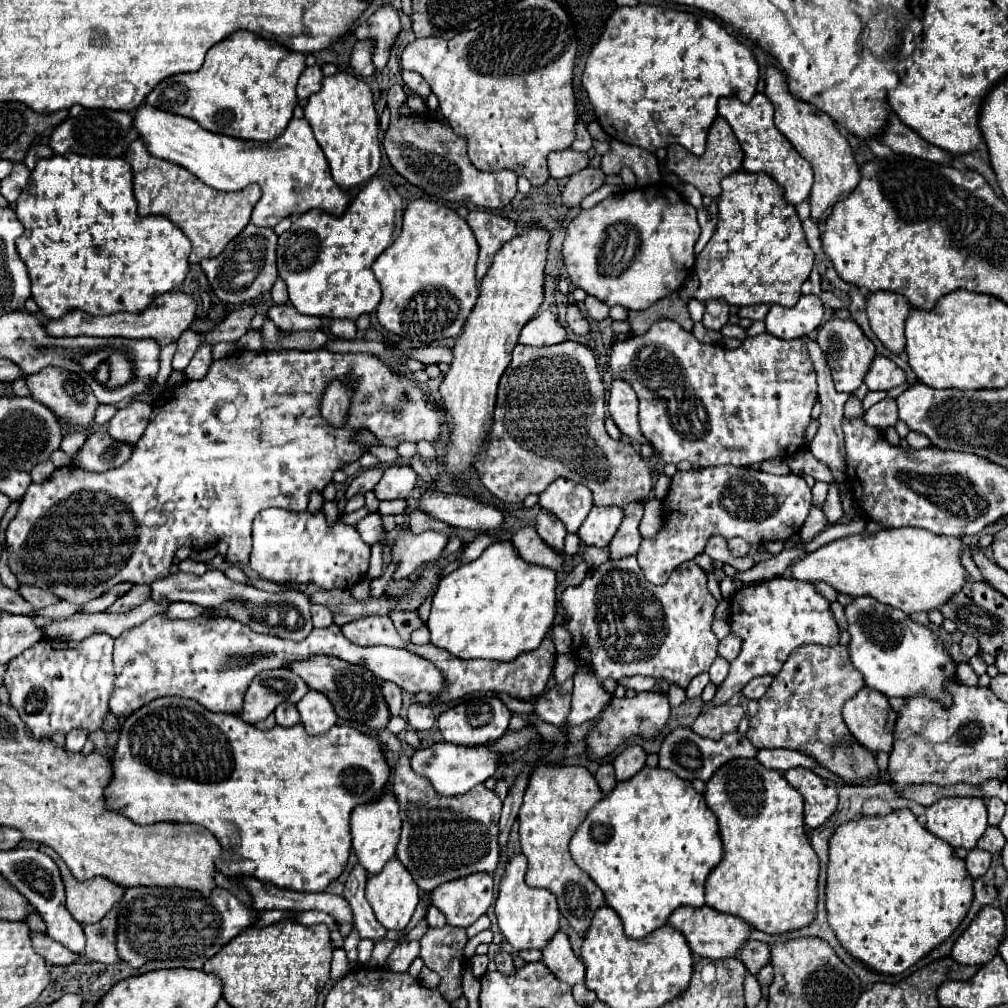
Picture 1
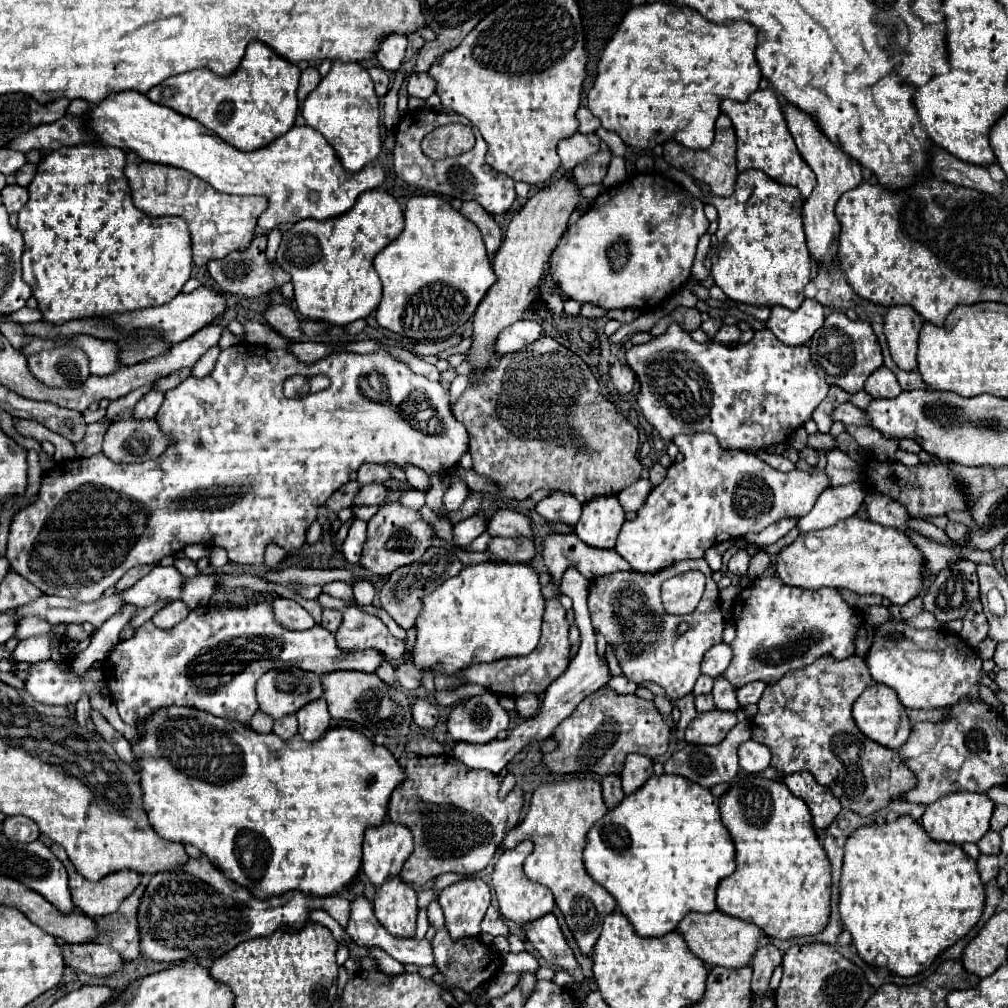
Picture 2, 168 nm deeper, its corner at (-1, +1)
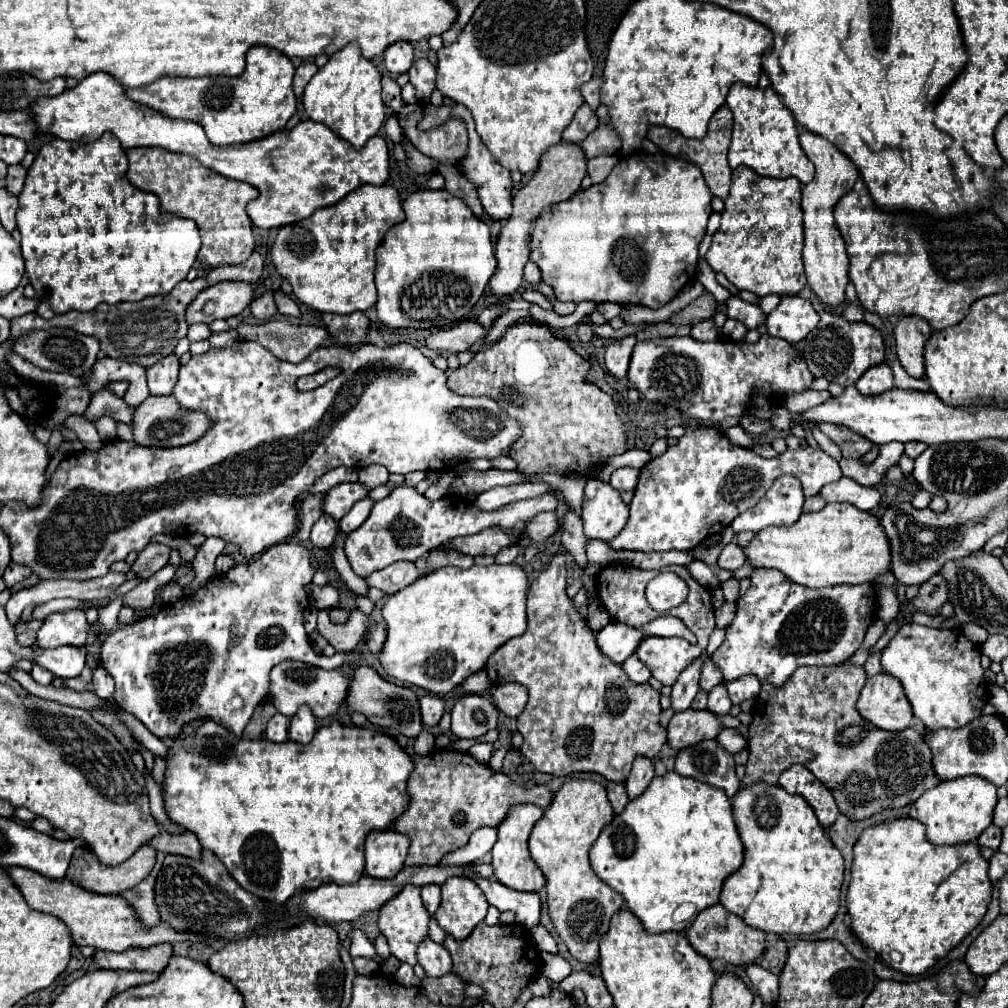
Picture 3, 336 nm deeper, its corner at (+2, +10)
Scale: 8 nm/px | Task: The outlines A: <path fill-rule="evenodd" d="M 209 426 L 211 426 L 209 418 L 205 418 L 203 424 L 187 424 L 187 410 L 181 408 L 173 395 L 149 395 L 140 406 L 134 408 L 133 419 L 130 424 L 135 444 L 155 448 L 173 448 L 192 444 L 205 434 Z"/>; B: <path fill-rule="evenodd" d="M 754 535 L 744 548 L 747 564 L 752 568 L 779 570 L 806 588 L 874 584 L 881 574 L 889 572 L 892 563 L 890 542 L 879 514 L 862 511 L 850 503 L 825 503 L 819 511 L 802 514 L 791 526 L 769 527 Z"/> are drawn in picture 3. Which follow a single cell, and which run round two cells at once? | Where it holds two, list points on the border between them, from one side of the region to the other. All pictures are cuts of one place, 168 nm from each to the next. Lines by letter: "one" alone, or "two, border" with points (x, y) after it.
A: one
B: one

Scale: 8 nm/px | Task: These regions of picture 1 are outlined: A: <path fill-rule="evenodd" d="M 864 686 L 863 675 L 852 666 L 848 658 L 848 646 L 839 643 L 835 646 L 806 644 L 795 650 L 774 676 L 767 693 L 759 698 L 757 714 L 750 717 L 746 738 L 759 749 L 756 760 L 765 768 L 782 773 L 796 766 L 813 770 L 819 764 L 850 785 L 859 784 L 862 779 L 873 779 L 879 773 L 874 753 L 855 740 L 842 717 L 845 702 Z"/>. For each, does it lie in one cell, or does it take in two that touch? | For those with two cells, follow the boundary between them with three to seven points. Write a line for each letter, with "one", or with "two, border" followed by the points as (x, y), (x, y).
A: two, border (759, 749), (788, 747), (805, 752), (818, 763)

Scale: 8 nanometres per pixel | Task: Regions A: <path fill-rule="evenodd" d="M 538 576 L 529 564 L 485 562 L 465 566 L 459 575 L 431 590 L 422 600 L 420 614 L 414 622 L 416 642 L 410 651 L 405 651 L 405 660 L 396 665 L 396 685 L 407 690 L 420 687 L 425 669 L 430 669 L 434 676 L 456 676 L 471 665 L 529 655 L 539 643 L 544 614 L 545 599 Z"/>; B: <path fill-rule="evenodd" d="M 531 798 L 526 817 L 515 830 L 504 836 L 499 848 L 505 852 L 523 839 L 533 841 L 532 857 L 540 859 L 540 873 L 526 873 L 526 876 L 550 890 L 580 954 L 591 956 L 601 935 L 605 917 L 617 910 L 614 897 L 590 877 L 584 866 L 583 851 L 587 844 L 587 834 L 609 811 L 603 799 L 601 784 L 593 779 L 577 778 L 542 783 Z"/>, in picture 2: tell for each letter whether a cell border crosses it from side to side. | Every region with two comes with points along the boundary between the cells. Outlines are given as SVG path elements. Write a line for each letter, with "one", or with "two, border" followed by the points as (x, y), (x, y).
A: one
B: one

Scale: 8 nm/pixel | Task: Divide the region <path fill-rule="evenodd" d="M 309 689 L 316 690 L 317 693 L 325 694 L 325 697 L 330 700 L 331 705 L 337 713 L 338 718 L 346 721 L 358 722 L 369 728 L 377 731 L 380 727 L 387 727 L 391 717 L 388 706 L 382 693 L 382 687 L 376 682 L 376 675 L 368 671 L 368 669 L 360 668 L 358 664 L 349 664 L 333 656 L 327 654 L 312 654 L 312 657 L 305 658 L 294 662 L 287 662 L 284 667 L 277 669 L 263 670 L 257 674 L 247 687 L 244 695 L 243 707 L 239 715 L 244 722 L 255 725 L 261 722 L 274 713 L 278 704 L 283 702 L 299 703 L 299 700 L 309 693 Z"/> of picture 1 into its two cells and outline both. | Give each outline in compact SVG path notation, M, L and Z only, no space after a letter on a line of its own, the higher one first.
M312 654L312 657L303 660L287 662L284 668L299 675L311 690L325 694L325 697L330 700L331 705L336 711L338 718L364 724L374 731L377 731L380 727L387 727L392 716L390 716L388 706L383 697L382 687L378 686L376 682L376 675L368 671L368 669L364 670L364 668L360 668L358 664L349 664L349 662L328 656L327 654Z
M284 667L277 669L263 670L257 674L247 687L244 695L243 707L239 715L244 722L255 725L274 713L278 704L283 702L299 703L299 700L309 693L309 687L299 675Z

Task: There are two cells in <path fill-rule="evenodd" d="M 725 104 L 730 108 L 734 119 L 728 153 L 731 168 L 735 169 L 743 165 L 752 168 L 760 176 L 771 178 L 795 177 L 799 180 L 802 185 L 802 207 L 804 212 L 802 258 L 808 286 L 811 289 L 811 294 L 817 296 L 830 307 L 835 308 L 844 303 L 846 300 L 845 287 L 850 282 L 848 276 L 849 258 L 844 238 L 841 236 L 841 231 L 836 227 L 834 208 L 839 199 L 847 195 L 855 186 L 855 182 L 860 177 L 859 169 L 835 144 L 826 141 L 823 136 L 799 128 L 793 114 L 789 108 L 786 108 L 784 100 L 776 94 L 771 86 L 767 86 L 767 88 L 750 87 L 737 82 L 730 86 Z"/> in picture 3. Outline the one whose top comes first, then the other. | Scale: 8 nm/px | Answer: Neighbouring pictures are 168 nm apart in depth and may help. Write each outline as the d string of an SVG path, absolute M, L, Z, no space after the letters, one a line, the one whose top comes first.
M737 82L730 86L725 104L730 108L734 119L728 153L728 161L732 169L743 165L752 168L760 176L795 177L801 185L813 180L815 167L801 149L799 125L773 87L750 87Z
M800 128L799 142L809 161L814 164L815 177L802 185L802 207L804 212L804 247L802 258L804 272L811 294L830 307L837 307L846 300L845 290L850 282L849 258L846 244L835 223L834 208L842 196L847 195L860 177L859 169L839 148L818 136Z

